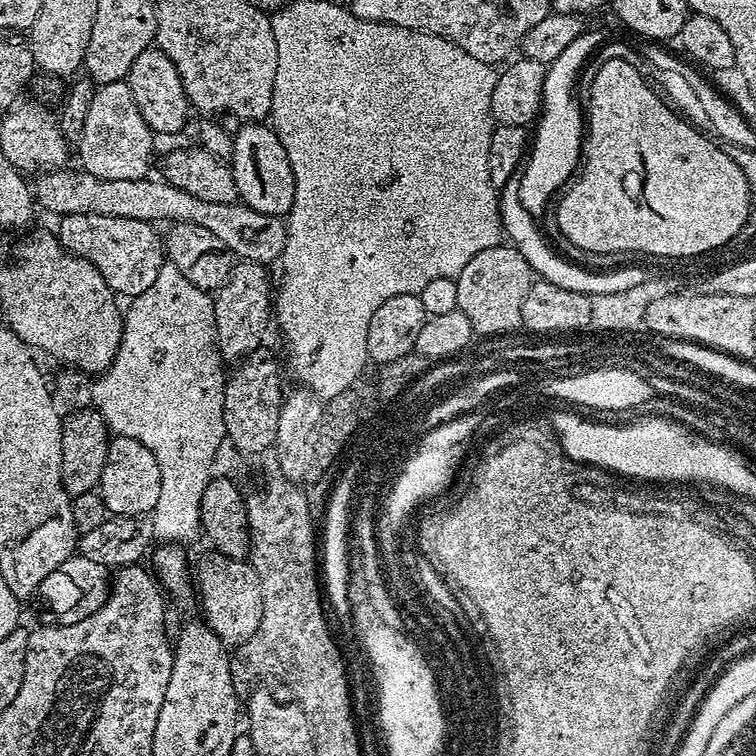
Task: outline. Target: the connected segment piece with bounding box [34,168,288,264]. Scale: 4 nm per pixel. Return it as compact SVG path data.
M62 168L41 171L34 180L34 200L54 216L70 213L98 213L107 217L134 218L151 224L158 220L174 220L205 226L210 233L226 243L232 254L241 261L271 264L283 255L285 240L288 237L287 223L279 216L259 214L242 202L205 202L192 194L170 186L163 179L147 176L142 179L102 179L89 172L75 170L68 172Z

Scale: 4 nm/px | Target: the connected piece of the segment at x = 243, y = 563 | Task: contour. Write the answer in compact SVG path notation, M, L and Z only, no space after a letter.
M213 551L212 556L204 556L194 564L194 592L200 595L200 608L204 611L203 623L218 634L226 646L246 642L258 622L262 622L262 582L248 560L226 558L221 552Z

